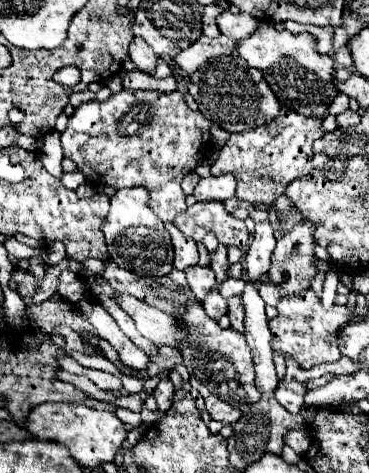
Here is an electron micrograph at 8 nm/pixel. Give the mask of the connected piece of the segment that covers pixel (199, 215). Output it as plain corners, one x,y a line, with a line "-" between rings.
195,202
177,216
175,226
195,242
201,242
207,232
215,232
219,244
227,244
227,248
245,248
249,242
245,222
225,212
221,202

